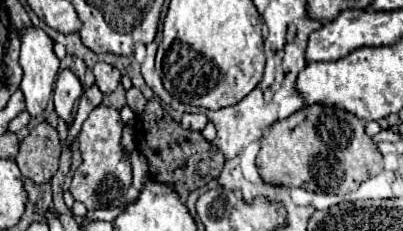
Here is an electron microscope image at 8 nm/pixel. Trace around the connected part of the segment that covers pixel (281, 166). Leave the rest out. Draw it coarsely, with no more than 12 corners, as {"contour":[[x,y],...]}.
{"contour":[[326,104],[274,122],[266,184],[344,194],[382,172],[360,118]]}

